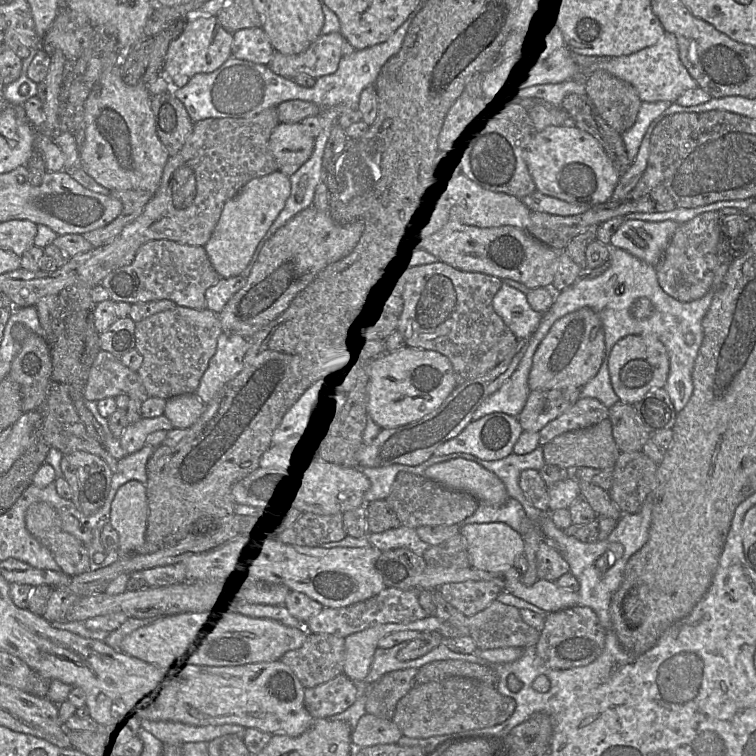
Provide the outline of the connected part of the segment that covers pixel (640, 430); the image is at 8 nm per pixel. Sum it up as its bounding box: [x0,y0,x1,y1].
[608,401,651,452]

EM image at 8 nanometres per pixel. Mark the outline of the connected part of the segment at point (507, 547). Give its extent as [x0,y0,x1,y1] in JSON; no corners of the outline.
[459,523,524,571]

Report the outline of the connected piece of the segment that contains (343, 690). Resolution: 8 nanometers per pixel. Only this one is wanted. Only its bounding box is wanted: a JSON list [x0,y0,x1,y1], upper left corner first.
[305,673,358,719]

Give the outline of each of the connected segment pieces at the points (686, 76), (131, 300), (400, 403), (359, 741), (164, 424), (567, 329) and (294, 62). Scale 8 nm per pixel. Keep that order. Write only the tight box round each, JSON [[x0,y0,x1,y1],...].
[[572,32,699,103],[101,240,221,310],[367,346,456,429],[352,713,402,748],[120,416,173,455],[528,308,605,391],[268,32,344,79]]

